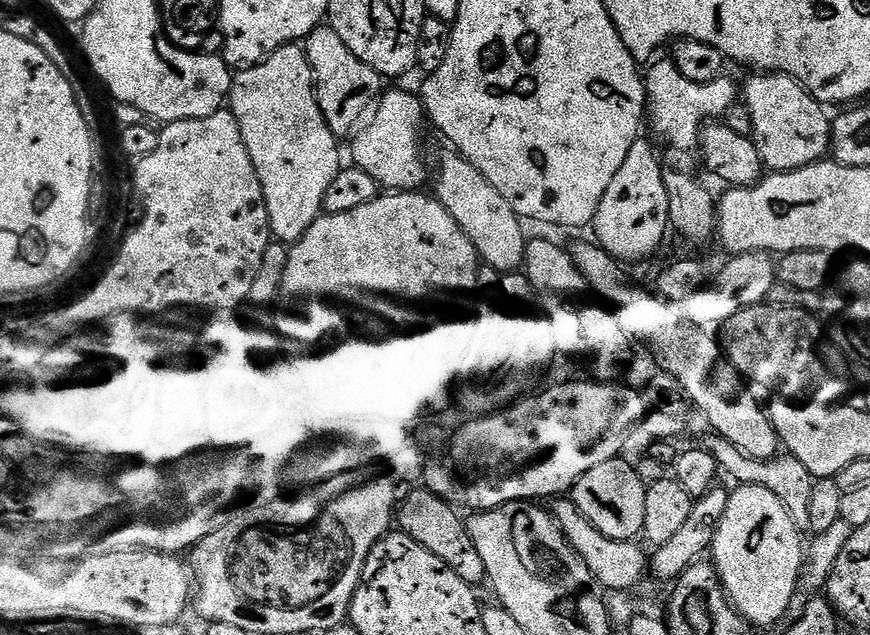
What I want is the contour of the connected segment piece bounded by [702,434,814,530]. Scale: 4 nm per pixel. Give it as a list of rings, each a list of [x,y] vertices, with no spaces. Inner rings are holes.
[[[708,434],[708,437],[702,440],[702,447],[714,457],[716,467],[723,475],[725,472],[726,475],[733,476],[740,484],[753,484],[770,490],[770,494],[774,494],[774,498],[778,498],[778,502],[786,506],[786,514],[790,514],[796,527],[801,530],[808,528],[808,503],[814,477],[810,474],[810,470],[806,470],[806,466],[802,466],[802,462],[798,462],[798,458],[787,454],[777,454],[768,460],[750,458],[742,454],[738,446],[726,442],[726,438],[715,434]]]

